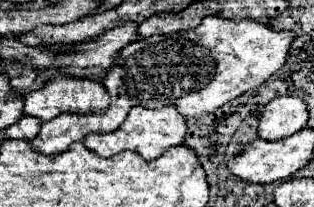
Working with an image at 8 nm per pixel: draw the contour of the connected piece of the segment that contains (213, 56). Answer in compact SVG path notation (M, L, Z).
M205 17L197 29L175 31L163 39L153 35L133 41L117 53L113 67L103 77L103 85L111 93L111 105L105 115L59 115L41 125L31 145L43 153L61 153L71 143L83 141L89 133L115 131L135 105L147 109L175 105L183 117L213 113L241 93L259 87L281 69L291 41L291 31L277 33L253 19L229 21L221 17Z

